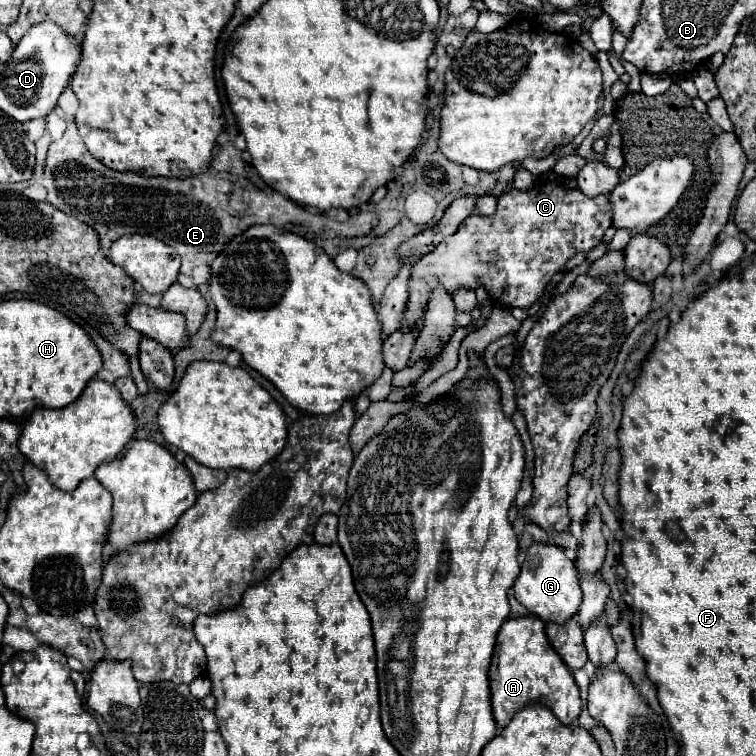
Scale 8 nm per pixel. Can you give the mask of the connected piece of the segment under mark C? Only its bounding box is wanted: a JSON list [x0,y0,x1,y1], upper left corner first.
[405,182,611,328]

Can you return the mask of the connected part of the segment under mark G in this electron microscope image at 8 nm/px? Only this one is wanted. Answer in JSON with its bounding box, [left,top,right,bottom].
[513,542,583,624]

